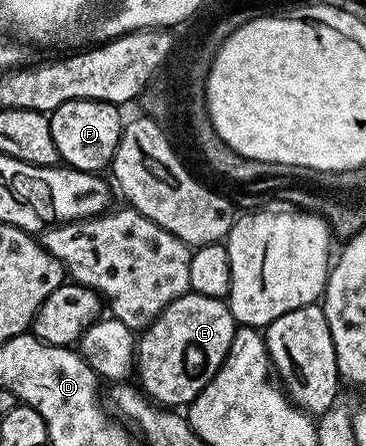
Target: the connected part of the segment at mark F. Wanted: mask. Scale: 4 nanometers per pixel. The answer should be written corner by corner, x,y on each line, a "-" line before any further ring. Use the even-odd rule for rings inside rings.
70,100
50,113
53,146
57,146
60,161
68,168
82,172
102,173
112,163
119,139
122,138
125,117
116,105
100,100

